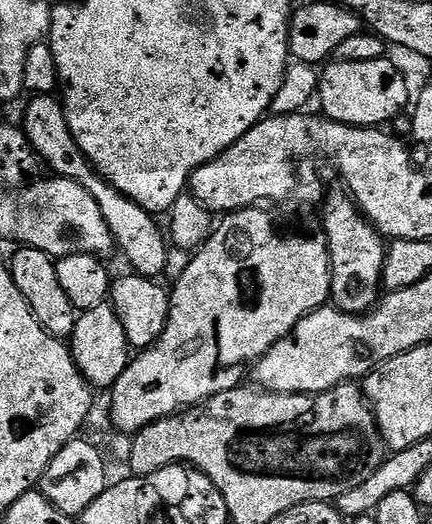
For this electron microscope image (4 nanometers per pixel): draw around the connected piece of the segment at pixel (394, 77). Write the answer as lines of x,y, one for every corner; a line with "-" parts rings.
382,57
373,59
373,63
345,63
332,60
322,70
317,101
323,104
322,116
328,117
331,121
342,125
383,127
388,124
386,121
393,120
406,107
407,100
409,105
412,97
413,89
411,93
402,71
391,59

